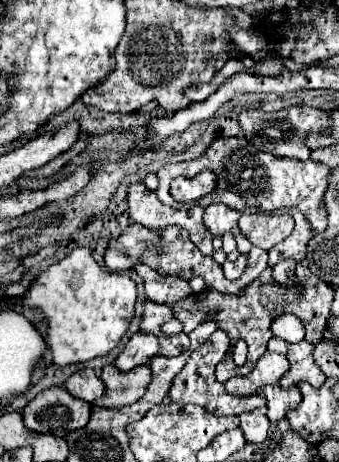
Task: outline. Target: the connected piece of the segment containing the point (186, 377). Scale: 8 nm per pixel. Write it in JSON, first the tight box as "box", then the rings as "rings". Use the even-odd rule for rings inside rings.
{"box":[170,330,266,418],"rings":[[[216,330],[208,342],[204,342],[198,350],[194,350],[186,362],[186,366],[180,370],[180,374],[174,378],[172,388],[170,388],[170,398],[176,404],[198,404],[202,406],[206,412],[214,414],[216,418],[220,416],[228,416],[228,414],[242,414],[242,412],[252,412],[256,408],[266,406],[266,400],[262,398],[262,394],[254,394],[254,396],[246,396],[246,398],[238,398],[226,392],[224,384],[220,384],[214,376],[214,368],[218,364],[218,360],[224,358],[226,350],[230,346],[230,338],[226,334],[222,334],[222,330]]]}

